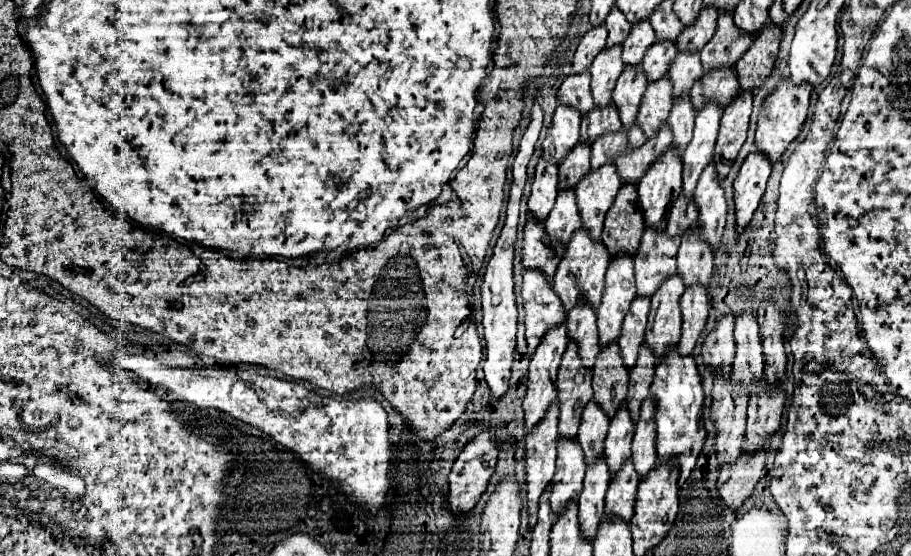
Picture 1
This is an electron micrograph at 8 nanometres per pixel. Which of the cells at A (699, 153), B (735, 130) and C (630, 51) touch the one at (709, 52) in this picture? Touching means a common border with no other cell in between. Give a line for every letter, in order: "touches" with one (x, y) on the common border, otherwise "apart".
A: apart
B: apart
C: apart

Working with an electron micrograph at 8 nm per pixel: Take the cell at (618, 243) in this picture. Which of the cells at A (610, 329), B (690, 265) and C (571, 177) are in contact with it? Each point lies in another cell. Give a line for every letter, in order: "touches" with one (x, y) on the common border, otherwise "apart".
A: touches (622, 251)
B: apart
C: apart

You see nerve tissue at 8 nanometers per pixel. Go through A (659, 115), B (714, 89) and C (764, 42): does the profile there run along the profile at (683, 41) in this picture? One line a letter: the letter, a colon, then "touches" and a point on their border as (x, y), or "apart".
A: apart
B: apart
C: apart

